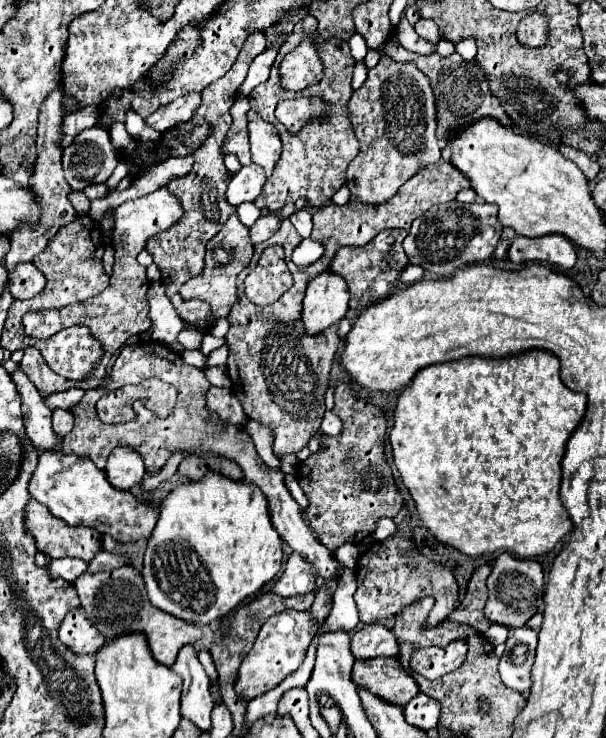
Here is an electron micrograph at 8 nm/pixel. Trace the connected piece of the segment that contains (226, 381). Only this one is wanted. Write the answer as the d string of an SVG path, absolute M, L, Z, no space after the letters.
M209 367L205 370L206 378L215 387L231 387L231 379L227 375L226 367Z

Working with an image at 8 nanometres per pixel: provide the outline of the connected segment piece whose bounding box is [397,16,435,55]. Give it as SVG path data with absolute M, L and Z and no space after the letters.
M401 17L399 25L397 25L397 41L399 45L403 45L407 51L413 51L417 55L431 55L435 53L435 45L433 43L427 43L427 39L419 37L413 27L409 25L406 17Z

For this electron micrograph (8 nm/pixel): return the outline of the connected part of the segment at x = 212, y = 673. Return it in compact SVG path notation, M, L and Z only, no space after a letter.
M202 650L198 654L198 659L199 659L200 663L203 665L209 678L212 681L217 680L218 679L218 673L217 673L217 670L215 668L215 665L214 665L214 662L212 660L210 653L206 650Z

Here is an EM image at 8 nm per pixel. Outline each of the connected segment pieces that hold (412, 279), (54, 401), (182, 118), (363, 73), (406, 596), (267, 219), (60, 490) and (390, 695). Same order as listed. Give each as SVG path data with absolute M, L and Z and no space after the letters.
M409 265L409 267L405 267L403 273L399 275L399 283L413 285L413 283L417 283L421 277L423 277L423 269L417 267L417 265Z
M69 389L69 391L63 391L63 393L53 393L49 397L45 397L45 405L49 409L65 409L65 411L71 411L79 399L83 397L83 389Z
M187 93L185 97L179 97L169 105L163 105L155 113L151 113L147 117L147 125L163 133L179 123L187 123L191 121L191 115L195 115L195 111L199 109L199 103L201 103L201 93Z
M359 61L355 65L355 73L353 73L353 83L351 83L353 91L357 91L365 83L365 79L367 79L367 67L363 65L363 61Z
M393 535L385 541L373 541L357 561L357 591L355 603L359 609L361 623L375 623L397 615L403 607L415 599L431 595L435 605L427 618L425 627L432 628L441 623L455 607L459 607L459 587L453 573L441 563L427 559L417 551L411 537Z
M269 213L269 215L263 215L255 221L255 225L251 227L251 243L257 245L257 243L263 243L267 241L281 225L281 219L275 215L275 213Z
M41 451L37 469L29 483L31 497L45 505L51 515L63 519L69 525L85 525L97 529L101 535L109 533L115 541L135 543L149 539L159 517L159 507L147 505L135 499L129 491L111 487L101 469L91 459L77 455L63 455L61 451Z
M397 657L357 661L351 679L355 679L357 687L369 689L373 695L379 695L379 699L399 707L405 707L419 693L415 679L401 667Z

